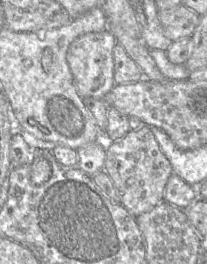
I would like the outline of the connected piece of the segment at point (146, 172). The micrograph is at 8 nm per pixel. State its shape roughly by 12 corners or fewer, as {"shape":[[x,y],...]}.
{"shape":[[150,126],[106,143],[104,171],[136,218],[173,169]]}

